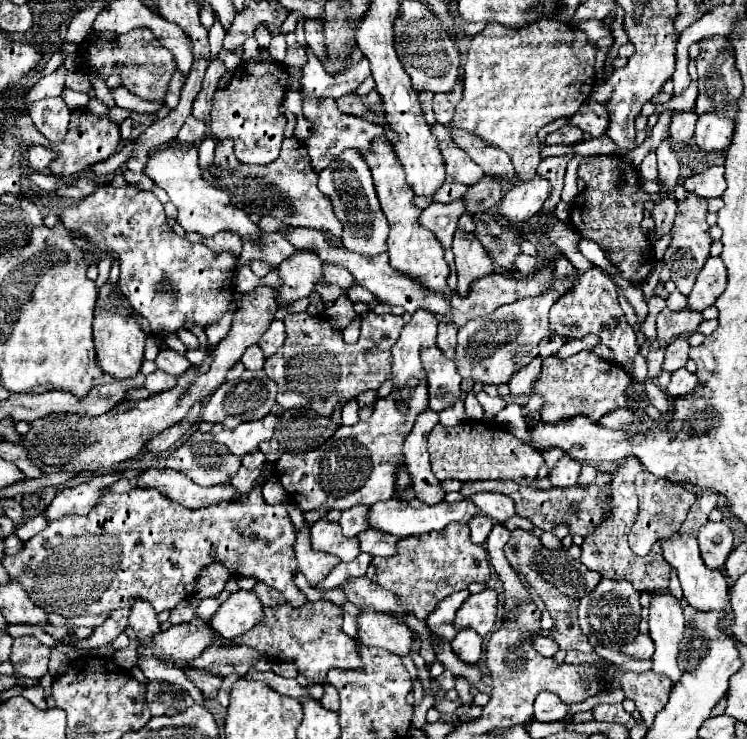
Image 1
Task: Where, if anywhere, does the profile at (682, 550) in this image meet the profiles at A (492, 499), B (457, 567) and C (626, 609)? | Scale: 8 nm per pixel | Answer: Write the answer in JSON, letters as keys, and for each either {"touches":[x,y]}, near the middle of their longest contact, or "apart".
{"A":"apart","B":"apart","C":"apart"}

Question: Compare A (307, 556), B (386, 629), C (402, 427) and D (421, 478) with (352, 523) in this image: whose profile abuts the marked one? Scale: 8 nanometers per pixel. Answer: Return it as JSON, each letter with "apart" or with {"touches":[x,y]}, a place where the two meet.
{"A":"apart","B":"apart","C":{"touches":[356,505]},"D":"apart"}

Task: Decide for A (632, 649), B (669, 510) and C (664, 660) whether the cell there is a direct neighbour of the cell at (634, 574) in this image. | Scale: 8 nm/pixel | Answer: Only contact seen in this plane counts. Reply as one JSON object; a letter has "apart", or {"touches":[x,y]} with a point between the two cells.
{"A":"apart","B":{"touches":[635,520]},"C":{"touches":[659,589]}}

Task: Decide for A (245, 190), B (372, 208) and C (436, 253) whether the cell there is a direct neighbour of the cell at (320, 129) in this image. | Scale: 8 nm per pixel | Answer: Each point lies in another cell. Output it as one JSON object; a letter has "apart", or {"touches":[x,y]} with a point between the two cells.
{"A":{"touches":[309,158]},"B":{"touches":[338,155]},"C":{"touches":[377,138]}}

